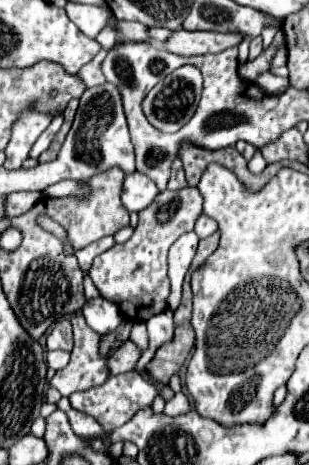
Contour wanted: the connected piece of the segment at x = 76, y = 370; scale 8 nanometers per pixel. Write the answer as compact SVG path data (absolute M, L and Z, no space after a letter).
M72 317L72 327L74 327L74 349L72 349L72 359L68 363L68 367L56 371L56 375L50 379L50 385L56 387L62 395L72 395L74 391L84 391L96 385L102 385L108 377L108 367L106 367L106 357L102 357L98 353L98 345L100 345L100 335L96 331L92 331L86 323L84 317Z

